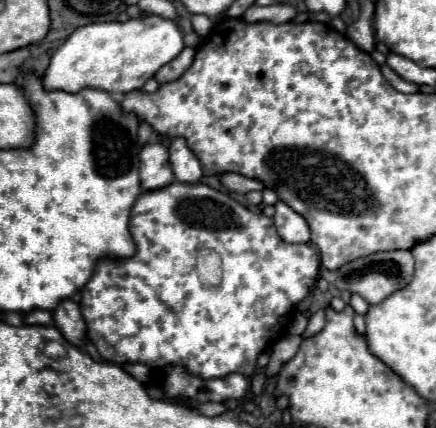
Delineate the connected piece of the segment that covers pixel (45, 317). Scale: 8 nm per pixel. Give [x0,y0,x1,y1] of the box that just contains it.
[24,310,52,325]

